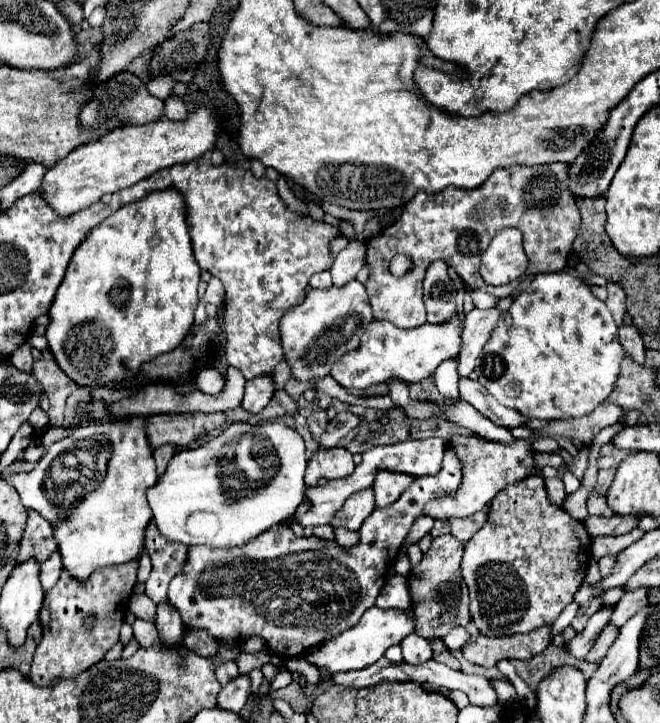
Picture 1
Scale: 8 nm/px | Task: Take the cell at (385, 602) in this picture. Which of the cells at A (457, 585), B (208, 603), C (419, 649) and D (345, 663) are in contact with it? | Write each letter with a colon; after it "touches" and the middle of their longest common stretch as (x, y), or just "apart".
A: touches (409, 592)
B: touches (380, 591)
C: apart
D: touches (389, 609)

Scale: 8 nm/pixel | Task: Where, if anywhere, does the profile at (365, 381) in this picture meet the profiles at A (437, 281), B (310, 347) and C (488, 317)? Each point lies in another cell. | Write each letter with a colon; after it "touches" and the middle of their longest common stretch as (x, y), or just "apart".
A: touches (441, 322)
B: touches (354, 349)
C: touches (461, 340)

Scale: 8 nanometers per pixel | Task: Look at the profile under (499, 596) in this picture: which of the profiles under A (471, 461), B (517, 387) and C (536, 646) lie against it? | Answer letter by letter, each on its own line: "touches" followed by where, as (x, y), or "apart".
A: touches (507, 486)
B: apart
C: touches (518, 633)

